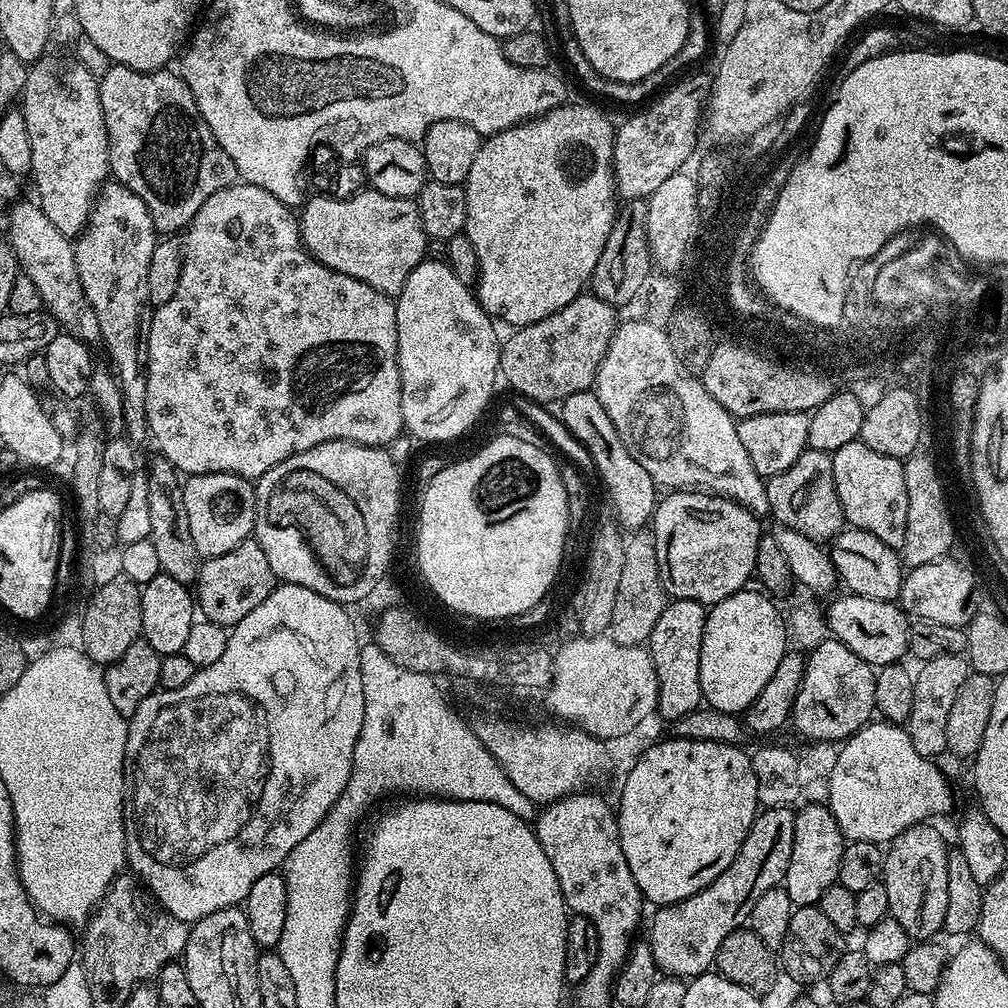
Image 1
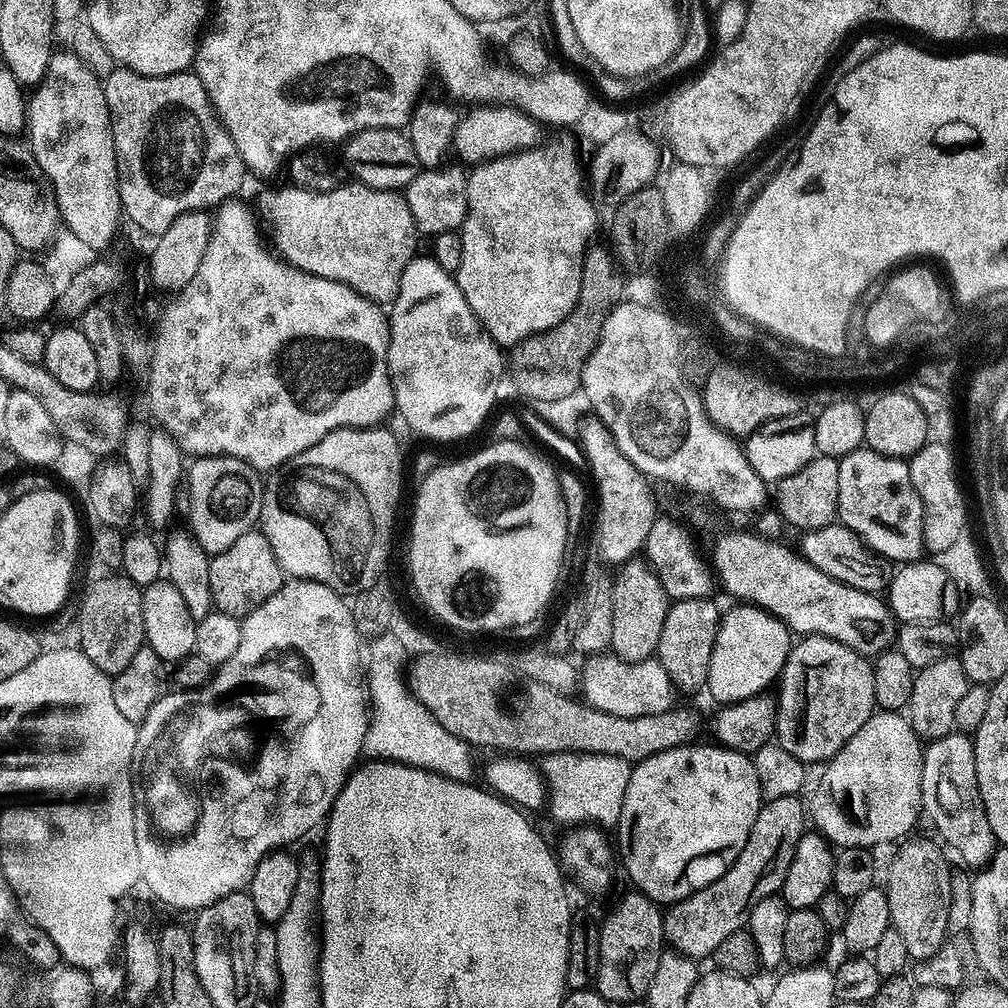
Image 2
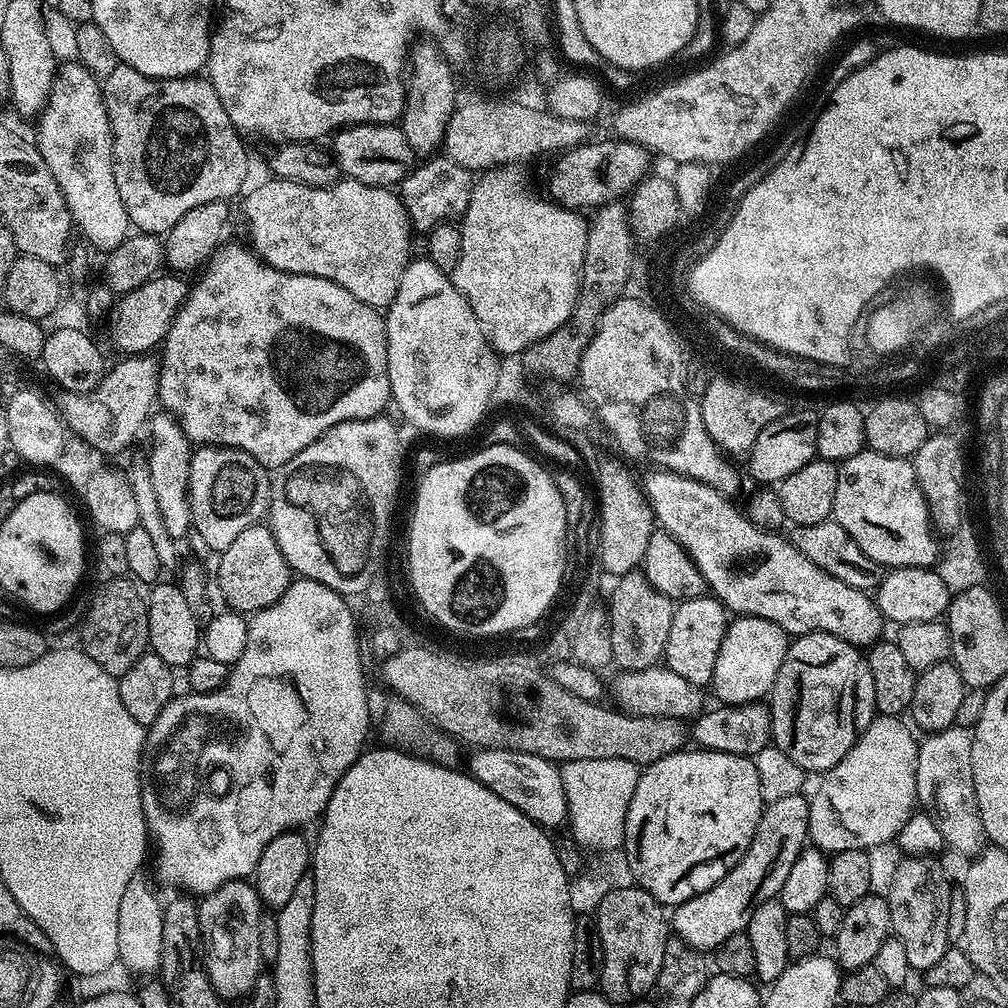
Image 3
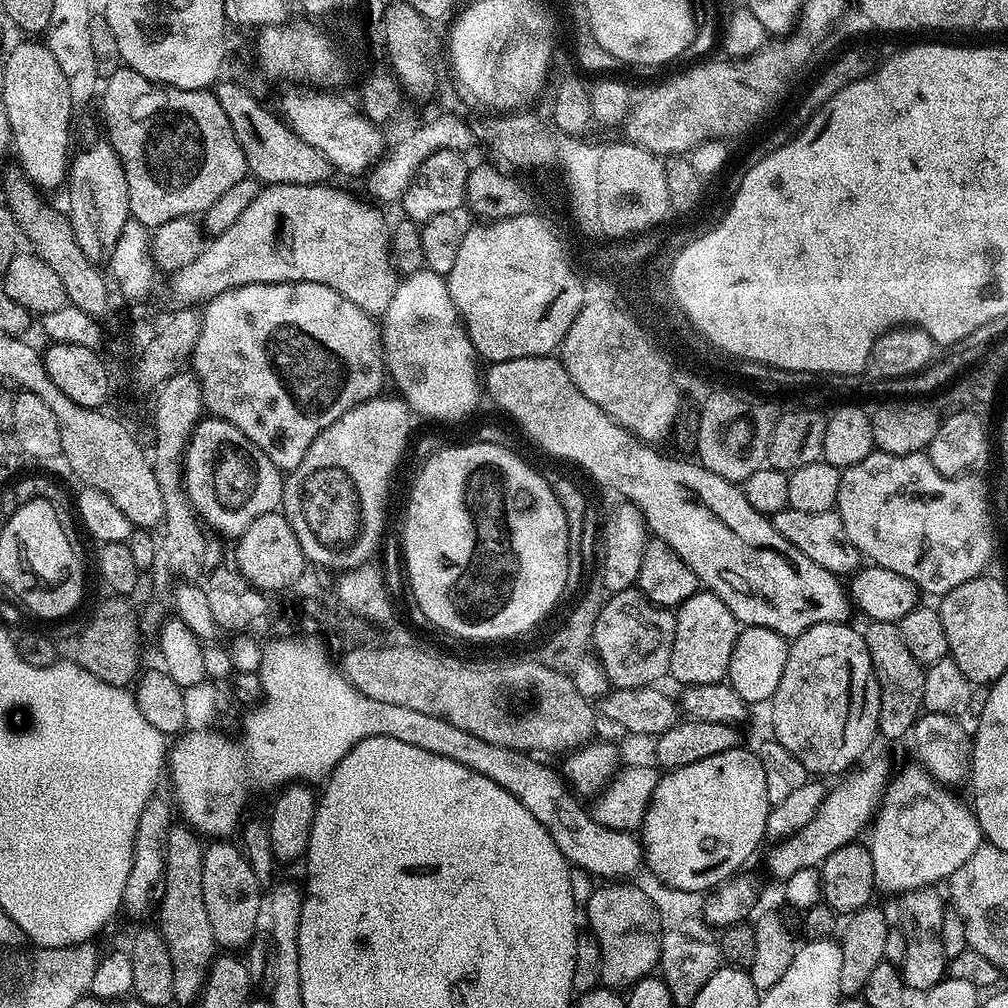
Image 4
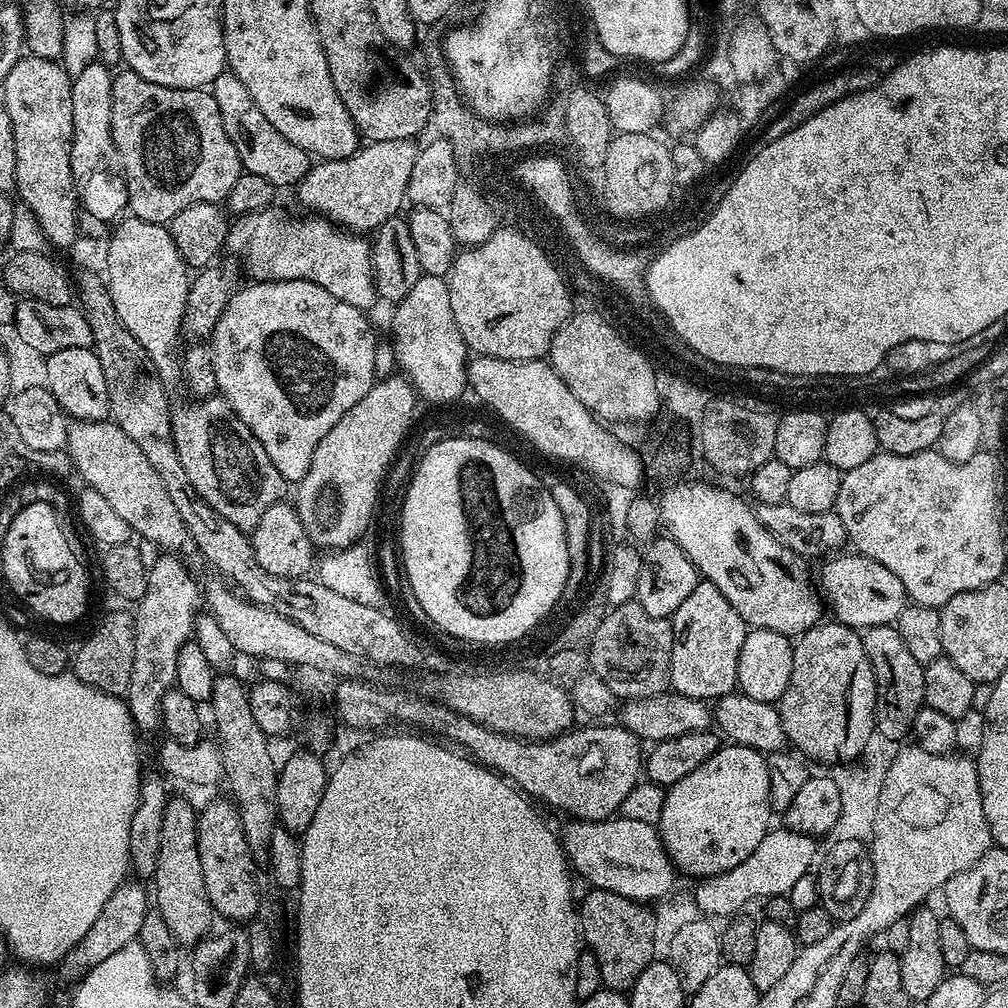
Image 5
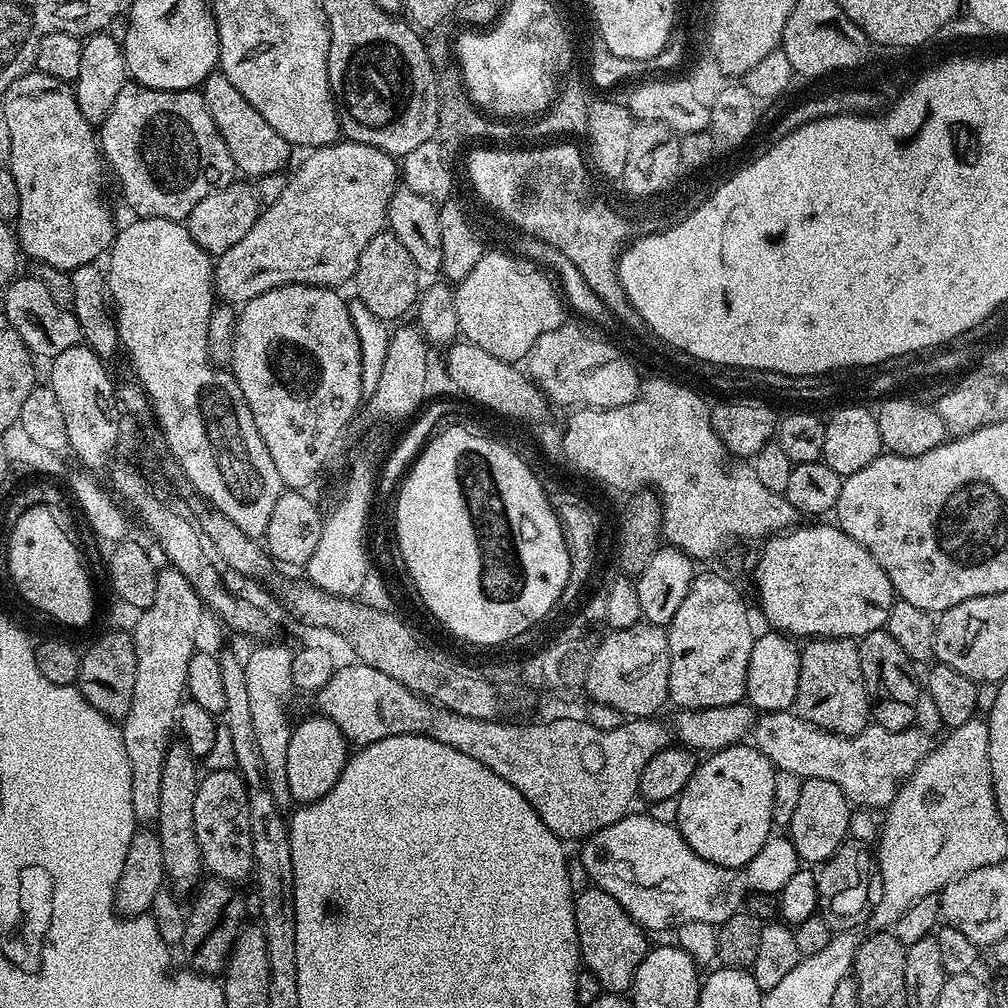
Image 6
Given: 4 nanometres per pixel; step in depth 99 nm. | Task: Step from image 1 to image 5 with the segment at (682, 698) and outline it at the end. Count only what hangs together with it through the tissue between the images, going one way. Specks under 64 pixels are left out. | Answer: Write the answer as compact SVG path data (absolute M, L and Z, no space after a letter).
M701 579L670 619L672 657L668 678L671 691L707 702L715 702L721 696L729 696L737 691L738 654L742 654L742 642L750 629L738 610L726 602L722 590Z

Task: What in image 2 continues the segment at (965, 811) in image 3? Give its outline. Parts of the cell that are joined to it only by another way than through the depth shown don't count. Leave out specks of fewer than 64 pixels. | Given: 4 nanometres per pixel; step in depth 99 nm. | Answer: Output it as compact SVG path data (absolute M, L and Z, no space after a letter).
M957 732L931 741L921 757L920 796L921 809L942 836L941 841L958 854L967 869L979 870L992 860L998 845L978 790L973 746L969 735Z

